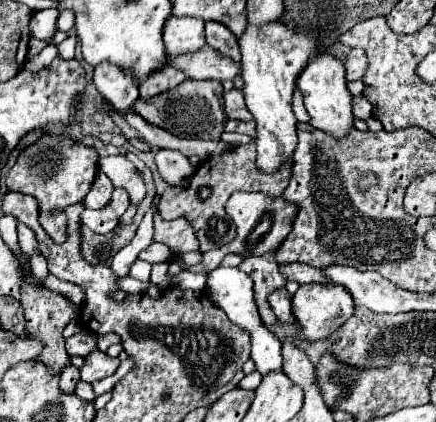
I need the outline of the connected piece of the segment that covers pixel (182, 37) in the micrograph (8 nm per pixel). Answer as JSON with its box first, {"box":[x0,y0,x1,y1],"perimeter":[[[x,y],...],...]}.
{"box":[163,16,205,54],"perimeter":[[[171,16],[167,26],[163,26],[163,42],[167,46],[167,52],[185,54],[185,52],[195,52],[201,46],[205,46],[203,26],[205,22],[199,18]]]}

